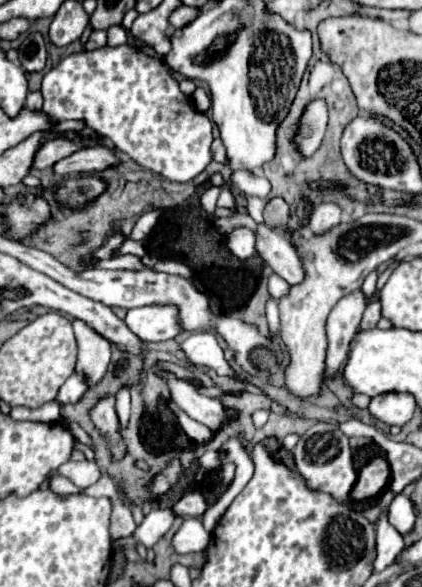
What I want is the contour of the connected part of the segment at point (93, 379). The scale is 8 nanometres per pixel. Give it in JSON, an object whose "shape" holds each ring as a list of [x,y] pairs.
{"shape":[[[73,320],[73,330],[79,342],[75,372],[83,374],[89,386],[97,386],[107,374],[107,366],[111,362],[111,344],[81,320]]]}

